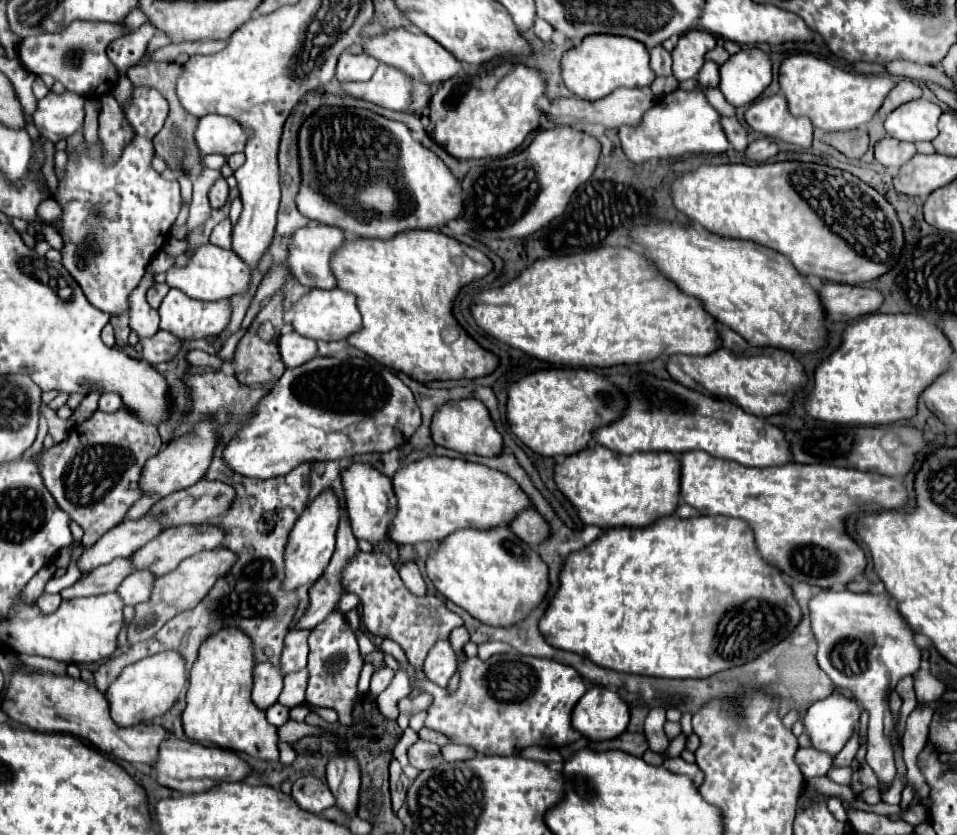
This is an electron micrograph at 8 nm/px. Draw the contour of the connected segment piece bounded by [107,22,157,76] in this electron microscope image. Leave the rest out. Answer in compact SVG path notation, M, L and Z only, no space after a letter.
M145 22L143 26L139 26L131 34L121 36L109 44L109 48L107 48L109 60L117 66L121 76L127 72L127 68L135 66L141 60L141 56L145 54L147 42L151 40L151 36L155 32L157 32L155 26L151 22Z

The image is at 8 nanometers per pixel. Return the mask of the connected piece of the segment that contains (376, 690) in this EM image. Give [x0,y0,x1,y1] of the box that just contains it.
[371,666,395,694]

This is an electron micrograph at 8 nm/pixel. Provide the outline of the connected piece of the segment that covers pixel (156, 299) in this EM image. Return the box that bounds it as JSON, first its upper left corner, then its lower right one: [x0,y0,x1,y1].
[147,284,169,308]

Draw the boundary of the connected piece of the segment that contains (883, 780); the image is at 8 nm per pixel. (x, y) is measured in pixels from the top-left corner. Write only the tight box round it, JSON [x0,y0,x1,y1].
[809,590,921,794]

